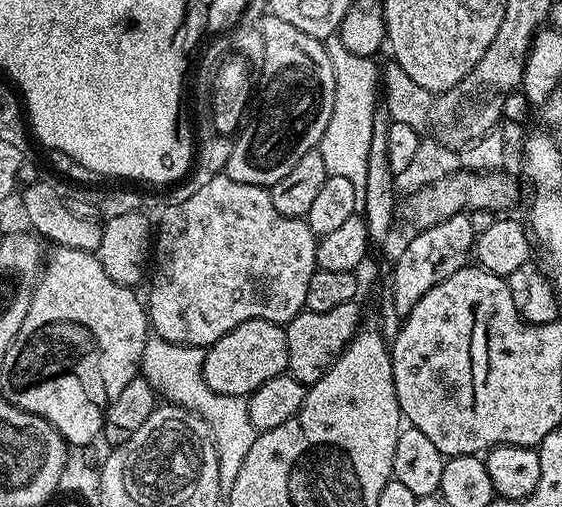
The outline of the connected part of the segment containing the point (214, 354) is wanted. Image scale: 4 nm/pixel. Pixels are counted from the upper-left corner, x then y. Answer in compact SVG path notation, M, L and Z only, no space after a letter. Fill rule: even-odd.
M256 319L235 325L231 333L223 333L219 341L211 344L205 351L201 372L215 393L248 397L255 389L259 389L259 385L263 385L263 381L271 381L271 377L284 375L288 370L287 333L284 326Z

